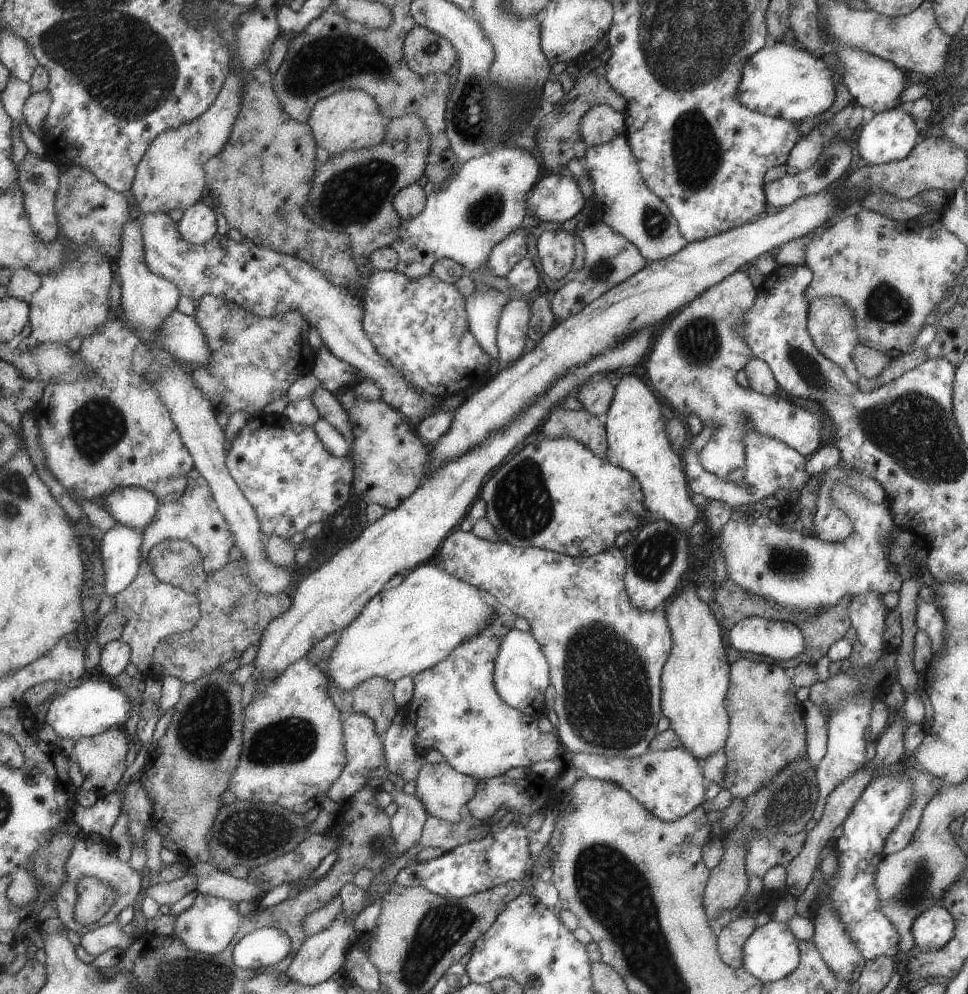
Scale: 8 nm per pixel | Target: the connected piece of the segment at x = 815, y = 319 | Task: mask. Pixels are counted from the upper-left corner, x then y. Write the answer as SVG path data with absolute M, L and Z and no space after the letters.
M829 297L819 298L817 302L813 300L813 303L809 304L808 312L808 333L820 353L831 362L837 363L837 366L844 370L847 377L853 383L856 383L859 380L859 370L853 362L853 350L860 340L858 338L858 328L854 321L854 312L837 297L833 300Z

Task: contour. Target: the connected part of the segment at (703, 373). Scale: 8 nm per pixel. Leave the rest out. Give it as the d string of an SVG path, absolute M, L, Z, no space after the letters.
M745 267L734 270L727 277L699 293L691 302L686 303L669 322L661 328L658 339L653 342L647 356L647 374L644 374L653 390L662 394L663 399L685 418L696 414L703 423L708 421L715 428L706 445L697 453L697 458L704 471L714 474L721 480L740 483L744 480L748 452L746 451L746 434L751 432L779 439L787 446L808 456L819 446L819 420L814 412L797 408L785 398L775 395L765 396L754 391L750 386L741 386L737 382L737 374L741 374L749 361L754 359L752 348L742 339L744 322L742 317L752 308L759 294L759 289L753 288Z

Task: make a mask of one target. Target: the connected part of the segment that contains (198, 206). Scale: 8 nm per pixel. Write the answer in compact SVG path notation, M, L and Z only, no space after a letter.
M200 200L183 210L177 221L178 231L189 245L198 245L210 240L216 234L216 211Z

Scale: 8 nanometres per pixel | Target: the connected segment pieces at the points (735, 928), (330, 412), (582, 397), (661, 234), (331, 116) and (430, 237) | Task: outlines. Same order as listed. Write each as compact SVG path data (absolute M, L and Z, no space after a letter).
M749 915L736 918L735 921L721 927L716 936L716 946L720 958L725 964L739 969L742 966L742 947L755 929L754 918Z
M319 386L313 392L311 400L314 402L317 412L323 420L326 420L333 428L336 428L344 439L351 444L352 430L349 417L345 409L340 405L338 398L326 386Z
M605 377L597 381L589 380L577 390L575 396L589 414L605 414L612 402L613 384Z
M625 132L602 145L586 147L581 165L591 179L595 203L591 220L604 222L613 232L636 246L647 263L668 257L687 244L680 233L679 223L664 200L646 185L638 162L628 146Z
M341 89L335 94L327 95L316 102L308 116L308 125L312 129L312 137L316 138L317 146L324 148L328 154L342 153L346 150L372 147L382 141L384 126L387 120L380 113L380 107L371 95L359 89Z
M503 145L501 148L495 148L493 152L471 157L465 161L449 181L437 187L437 192L431 191L426 195L423 210L415 218L400 222L396 240L390 245L398 256L393 270L399 271L409 279L416 279L423 275L429 276L433 261L445 257L451 258L469 271L475 271L481 264L485 264L492 246L516 229L523 220L523 216L527 214L524 198L536 184L535 180L541 168L536 155L531 155L527 149L509 145Z

